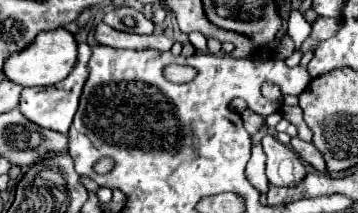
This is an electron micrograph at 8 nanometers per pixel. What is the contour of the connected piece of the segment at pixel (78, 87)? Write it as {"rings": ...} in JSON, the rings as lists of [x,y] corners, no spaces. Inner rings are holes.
{"rings":[[[78,43],[78,63],[76,63],[72,75],[68,75],[68,79],[64,79],[64,83],[56,83],[52,87],[24,87],[18,109],[40,127],[54,129],[54,131],[60,131],[60,133],[68,133],[70,125],[72,125],[72,119],[76,115],[76,109],[78,109],[82,87],[88,81],[90,55],[92,55],[90,45],[88,43]]]}

